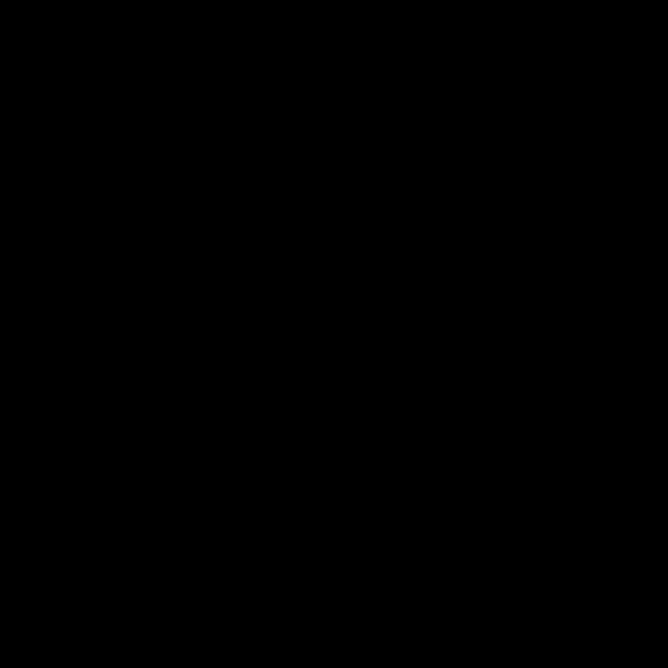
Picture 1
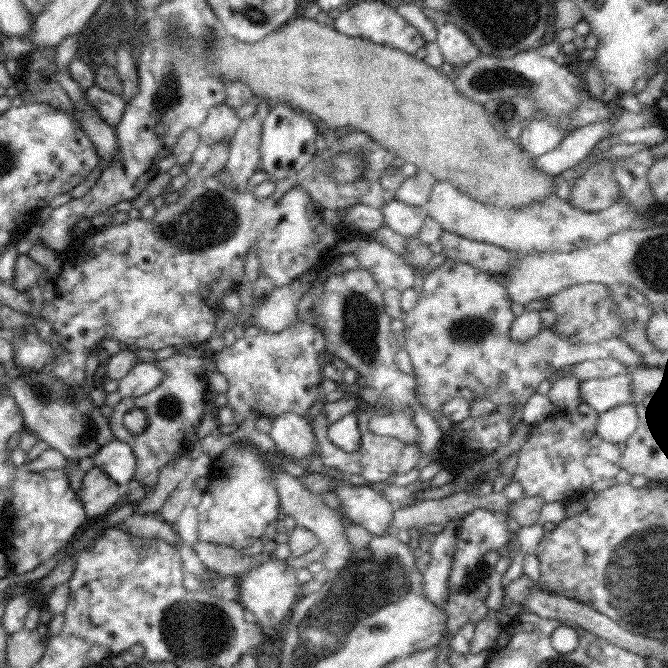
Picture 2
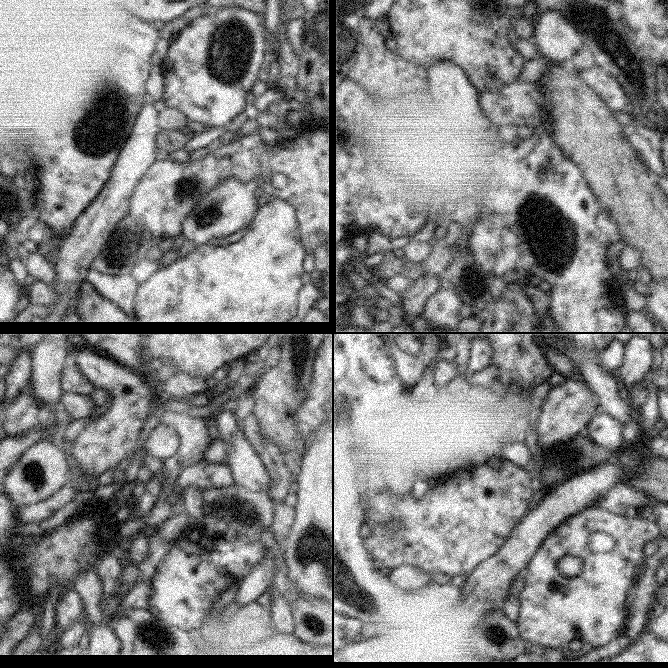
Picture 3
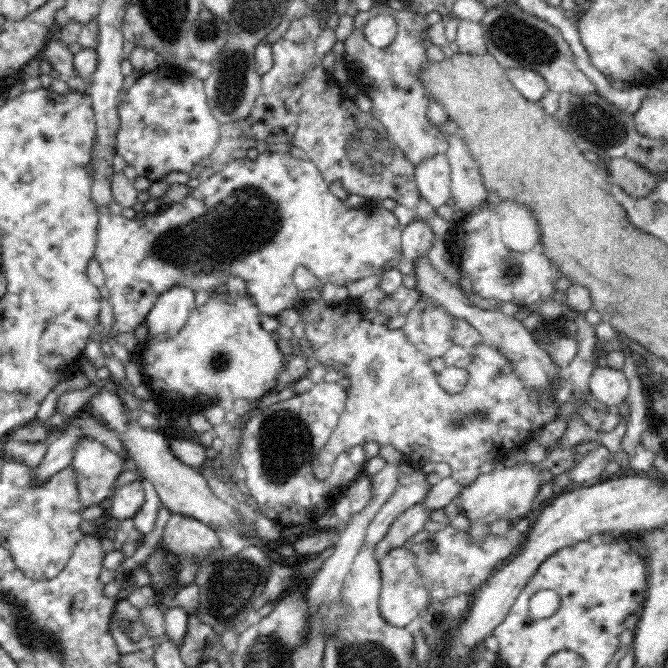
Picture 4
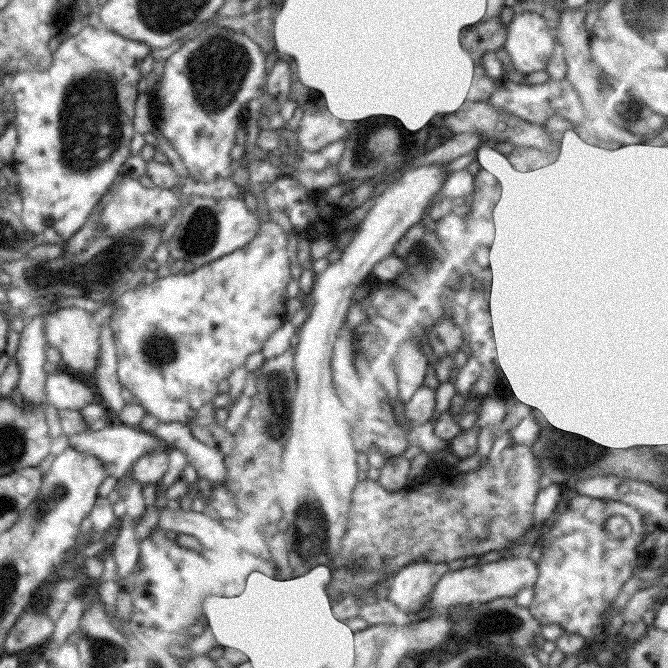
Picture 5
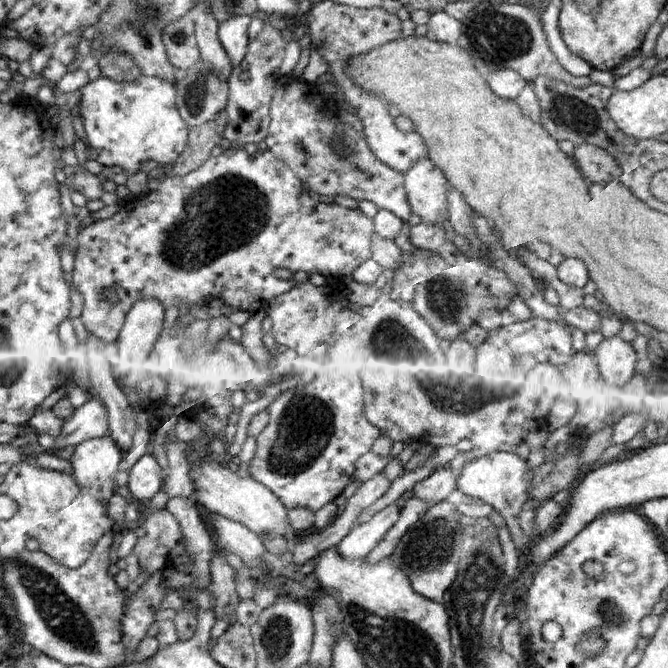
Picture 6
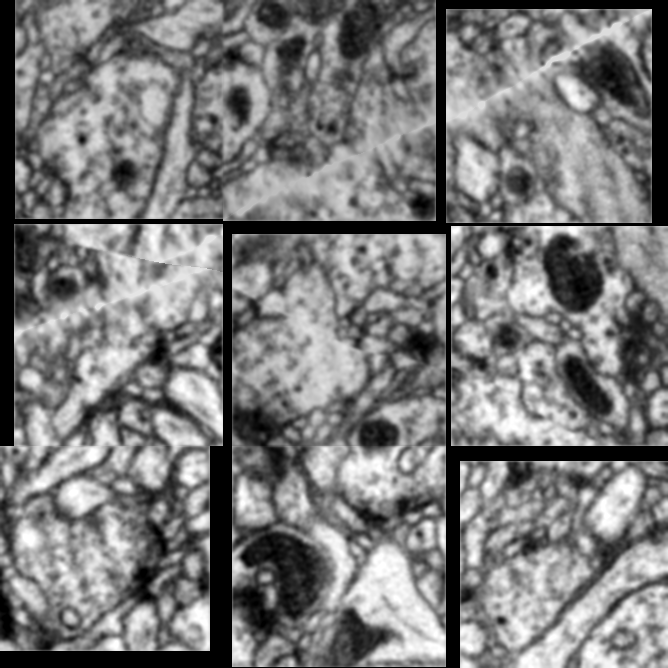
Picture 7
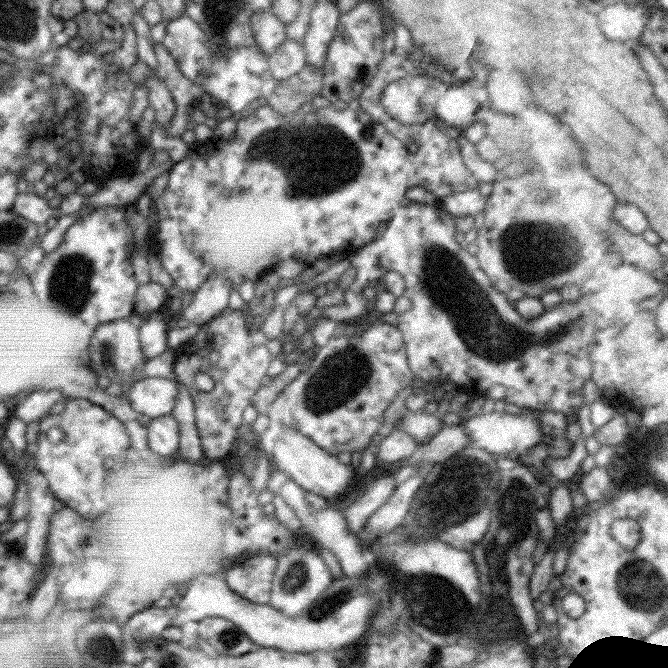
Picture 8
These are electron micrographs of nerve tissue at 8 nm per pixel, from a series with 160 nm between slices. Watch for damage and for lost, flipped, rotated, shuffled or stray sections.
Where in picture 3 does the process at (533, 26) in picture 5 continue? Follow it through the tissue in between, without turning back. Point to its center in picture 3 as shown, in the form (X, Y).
(555, 36)

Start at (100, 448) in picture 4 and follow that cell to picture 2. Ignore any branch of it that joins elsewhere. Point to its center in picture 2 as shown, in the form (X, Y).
(117, 460)

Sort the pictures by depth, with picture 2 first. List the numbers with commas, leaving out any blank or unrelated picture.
2, 8, 6, 4, 7, 3, 5

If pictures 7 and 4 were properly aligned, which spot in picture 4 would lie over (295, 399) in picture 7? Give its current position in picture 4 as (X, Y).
(198, 394)

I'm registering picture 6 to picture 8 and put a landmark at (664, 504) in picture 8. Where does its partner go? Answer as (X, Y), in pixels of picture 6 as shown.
(637, 539)

